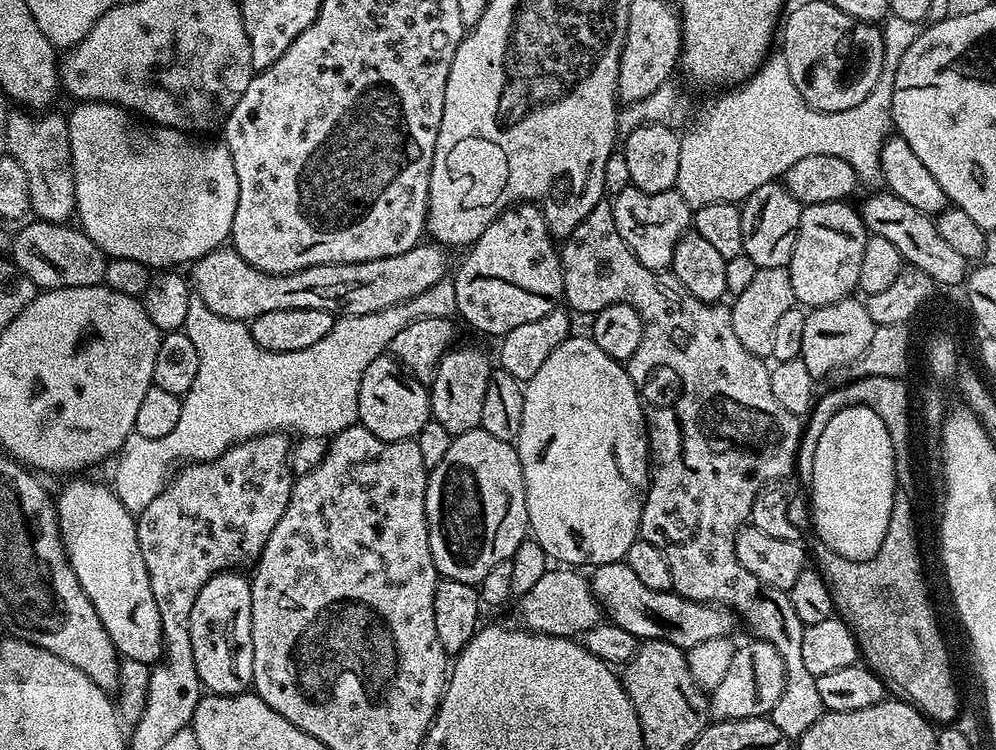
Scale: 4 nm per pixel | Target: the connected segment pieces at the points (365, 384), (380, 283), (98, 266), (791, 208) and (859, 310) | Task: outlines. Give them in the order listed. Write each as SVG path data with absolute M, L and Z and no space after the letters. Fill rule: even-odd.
M391 354L374 358L374 362L366 366L366 374L362 374L362 386L358 390L358 420L366 430L383 440L411 440L429 419L429 389Z
M421 242L401 256L357 264L319 264L290 274L271 276L250 266L235 248L221 246L191 265L190 284L199 300L206 302L214 314L227 320L250 322L258 314L266 314L266 310L291 308L326 310L340 316L374 314L374 310L386 310L386 306L414 298L422 294L422 290L430 290L430 286L445 279L449 272L448 256L444 252L447 251L435 242Z
M39 218L33 221L33 224L25 223L25 228L13 238L10 259L19 272L36 284L37 289L73 289L104 284L109 257L83 230L76 226L68 228L72 226L67 223L52 224Z
M773 182L758 186L754 194L750 194L742 201L740 213L742 214L742 246L744 255L754 262L757 268L787 268L794 254L796 235L799 234L799 218L802 205L789 194L783 183Z
M847 298L830 305L822 305L808 312L806 326L802 329L802 350L800 359L806 362L810 374L823 378L831 374L835 368L855 365L856 359L870 346L870 338L874 338L875 322L866 312L866 306L859 299Z

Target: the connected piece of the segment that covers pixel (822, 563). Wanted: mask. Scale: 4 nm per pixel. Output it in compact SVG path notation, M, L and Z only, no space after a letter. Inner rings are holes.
M898 502L892 507L888 533L874 558L851 560L842 558L842 554L834 554L834 550L820 546L817 547L814 564L830 590L835 611L847 620L848 627L855 632L857 645L865 663L885 683L900 690L899 693L916 705L931 721L950 724L959 717L962 705L954 684L948 648L940 632L924 578L914 513L914 504Z

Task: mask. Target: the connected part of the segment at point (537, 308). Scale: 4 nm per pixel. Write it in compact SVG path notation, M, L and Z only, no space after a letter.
M516 202L511 208L504 209L500 217L486 226L469 252L472 253L461 262L456 276L454 272L454 294L458 316L474 331L503 338L510 330L526 326L526 322L538 322L538 318L561 307L564 300L564 275L560 265L560 248L548 228L548 219L535 203Z

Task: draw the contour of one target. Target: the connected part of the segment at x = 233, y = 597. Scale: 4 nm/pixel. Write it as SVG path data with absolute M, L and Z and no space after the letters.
M227 570L216 573L207 582L206 586L202 586L202 590L198 590L194 593L194 606L190 610L190 646L194 650L194 666L196 667L196 673L200 679L201 685L209 693L217 696L237 696L240 692L249 691L254 684L254 673L256 667L254 666L254 642L252 641L252 585L249 577L239 576L239 571Z

